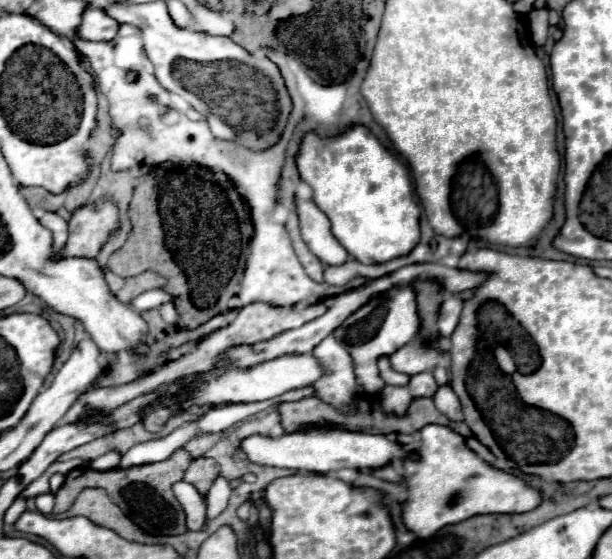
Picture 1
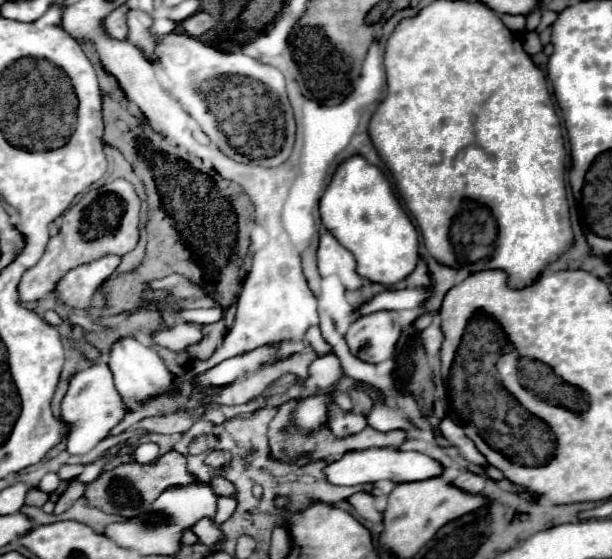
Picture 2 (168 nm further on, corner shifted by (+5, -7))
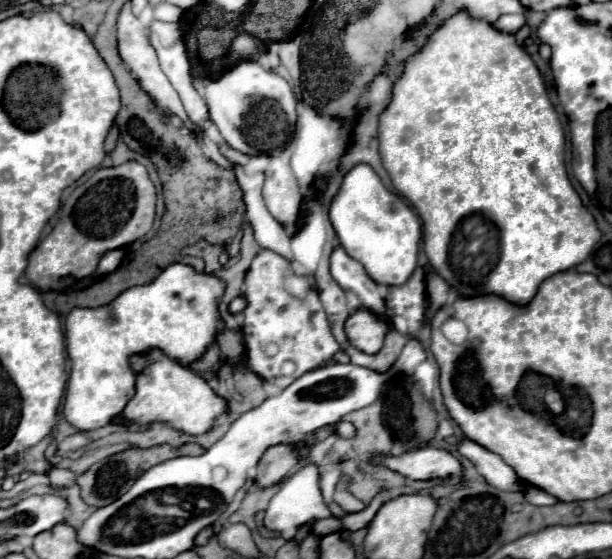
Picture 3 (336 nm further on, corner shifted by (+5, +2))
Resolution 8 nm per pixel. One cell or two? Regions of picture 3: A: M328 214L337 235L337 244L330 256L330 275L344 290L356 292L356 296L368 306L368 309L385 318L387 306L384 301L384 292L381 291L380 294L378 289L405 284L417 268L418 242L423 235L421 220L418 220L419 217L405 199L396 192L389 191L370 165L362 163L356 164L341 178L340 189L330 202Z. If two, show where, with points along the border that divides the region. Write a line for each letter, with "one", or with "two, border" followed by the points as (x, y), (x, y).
A: two, border (337, 244), (351, 255), (380, 287)

